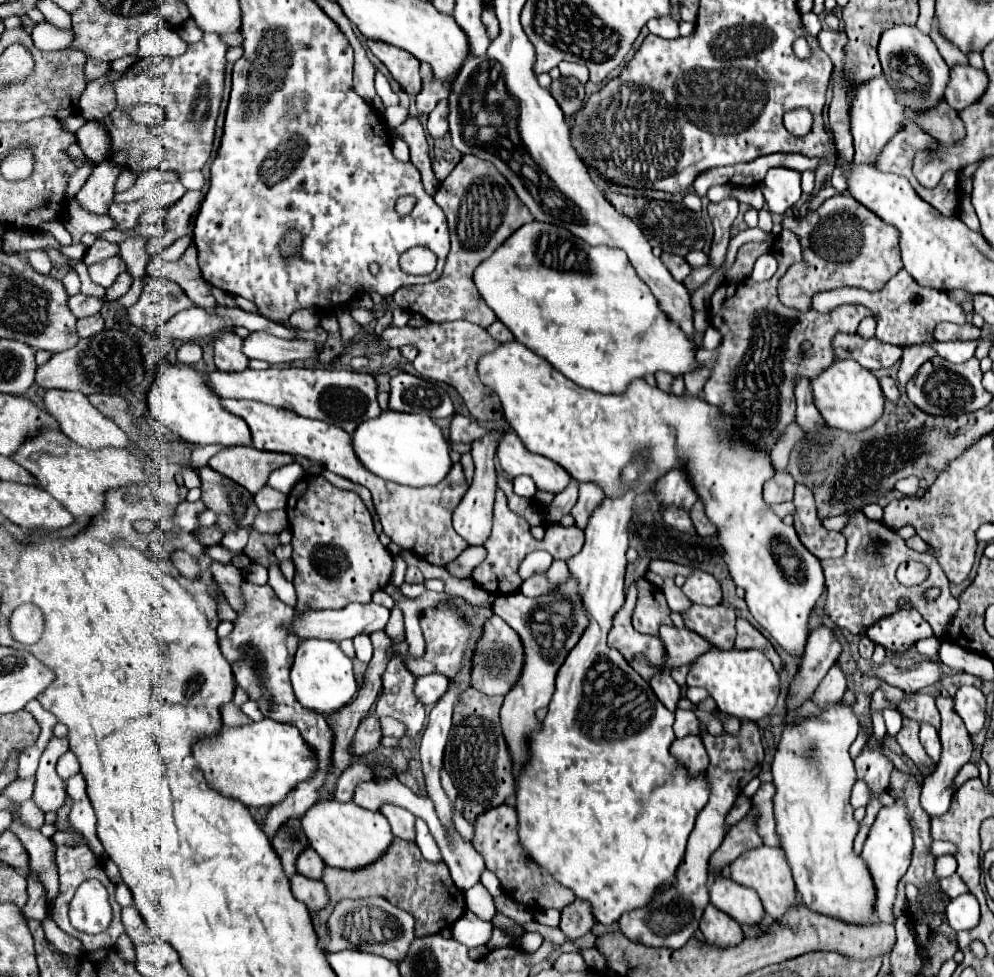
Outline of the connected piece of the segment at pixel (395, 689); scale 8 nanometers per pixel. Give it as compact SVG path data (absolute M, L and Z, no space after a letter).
M395 652L393 660L387 664L383 674L383 690L377 700L377 718L391 716L405 724L405 736L415 738L425 724L425 704L417 700L415 692L415 676L409 672L405 662L401 660L401 652Z

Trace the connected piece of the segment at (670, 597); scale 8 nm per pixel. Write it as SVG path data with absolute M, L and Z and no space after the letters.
M665 578L661 590L663 590L663 594L665 594L667 602L669 602L669 608L673 612L683 612L683 610L687 610L691 606L691 602L683 594L683 590L673 582L673 578Z

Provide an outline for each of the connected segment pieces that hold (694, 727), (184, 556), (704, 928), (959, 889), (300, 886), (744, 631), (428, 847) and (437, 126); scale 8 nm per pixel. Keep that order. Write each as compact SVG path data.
M677 710L675 712L675 736L683 738L689 734L699 734L699 718L693 712Z
M175 550L175 552L171 554L171 562L173 562L173 566L181 572L181 576L185 576L185 578L189 578L189 580L197 580L199 574L201 574L201 568L199 568L197 560L195 560L191 554L183 552L183 550Z
M707 904L699 922L699 930L707 942L717 946L735 946L743 940L741 926L731 916L717 910L713 904Z
M953 874L953 876L949 876L949 878L941 878L941 880L939 880L939 886L941 886L943 892L947 892L949 898L955 898L955 896L959 896L959 894L969 892L967 886L963 884L963 880L961 880L957 874Z
M295 874L289 878L289 882L291 882L291 892L301 902L305 902L311 912L327 906L327 890L321 880L309 880L309 878L303 878L301 874Z
M737 618L737 640L735 640L735 648L739 648L739 650L751 650L751 648L761 650L773 662L773 666L777 670L781 670L781 658L775 652L775 648L771 646L771 642L755 626L751 626L743 618Z
M421 818L415 820L415 832L417 832L415 842L417 842L417 846L421 848L421 854L423 854L427 860L433 860L433 862L441 860L441 852L439 852L437 844L435 844L435 840L433 840L433 836L431 836L425 820L421 820Z
M441 100L435 110L429 114L429 122L427 122L427 130L433 138L443 138L445 132L449 130L449 122L447 122L447 100Z

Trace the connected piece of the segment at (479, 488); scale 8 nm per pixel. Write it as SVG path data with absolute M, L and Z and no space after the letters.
M491 432L489 436L477 440L471 446L471 454L475 460L475 476L473 482L459 502L459 506L453 512L453 528L455 532L467 540L471 546L483 546L487 538L491 536L493 528L493 502L495 502L495 490L497 490L497 472L495 472L495 446L497 446L497 432Z

